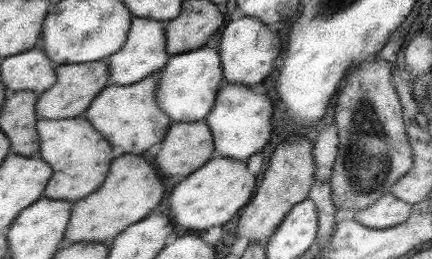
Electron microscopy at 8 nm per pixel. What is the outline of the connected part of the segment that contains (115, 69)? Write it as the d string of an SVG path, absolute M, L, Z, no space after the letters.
M133 17L125 45L106 60L110 76L108 86L135 84L149 75L160 73L167 67L170 55L165 48L166 23L149 17Z

